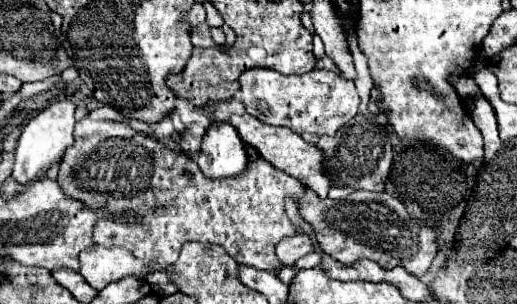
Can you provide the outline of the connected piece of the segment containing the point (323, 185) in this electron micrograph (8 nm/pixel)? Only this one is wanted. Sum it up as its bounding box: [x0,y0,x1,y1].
[212,100,332,198]

